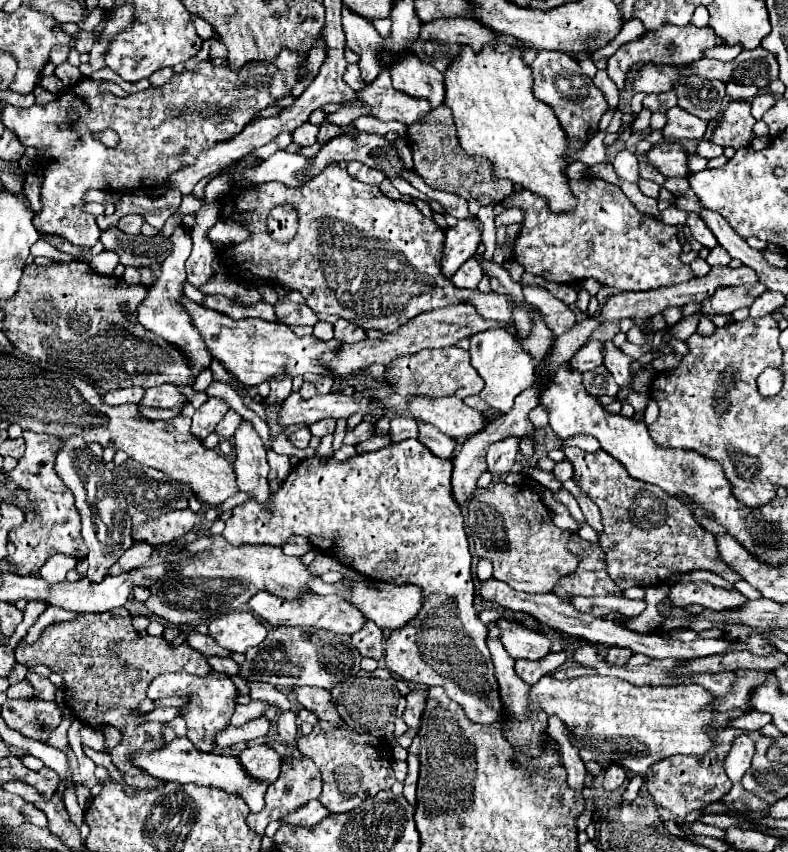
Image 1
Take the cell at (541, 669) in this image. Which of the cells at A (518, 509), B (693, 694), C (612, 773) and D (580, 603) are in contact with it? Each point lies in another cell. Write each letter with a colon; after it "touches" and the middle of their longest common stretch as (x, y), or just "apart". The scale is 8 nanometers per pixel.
A: apart
B: touches (541, 677)
C: apart
D: apart

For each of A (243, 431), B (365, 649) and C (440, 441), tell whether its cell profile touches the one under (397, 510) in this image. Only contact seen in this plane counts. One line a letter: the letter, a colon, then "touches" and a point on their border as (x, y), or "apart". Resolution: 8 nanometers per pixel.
A: touches (262, 504)
B: touches (383, 649)
C: touches (431, 450)

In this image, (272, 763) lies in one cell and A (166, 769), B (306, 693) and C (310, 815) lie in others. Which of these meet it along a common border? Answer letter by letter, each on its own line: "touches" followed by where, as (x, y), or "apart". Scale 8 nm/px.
A: touches (251, 774)
B: apart
C: apart

